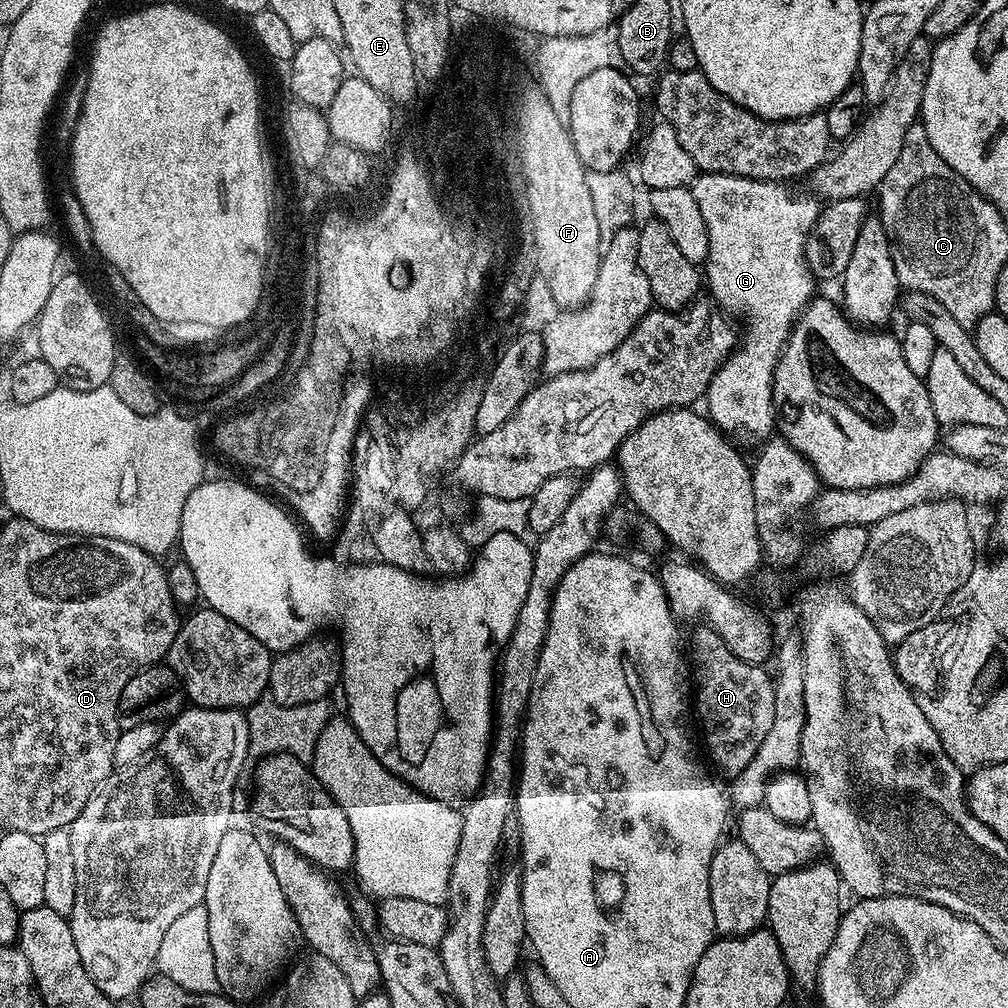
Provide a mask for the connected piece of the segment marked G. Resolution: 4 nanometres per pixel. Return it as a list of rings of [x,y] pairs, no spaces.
[[[724,172],[697,175],[690,187],[710,234],[710,250],[706,261],[707,287],[708,284],[712,287],[709,288],[710,294],[725,313],[744,319],[738,347],[716,369],[715,378],[708,388],[706,412],[712,423],[725,434],[745,432],[748,436],[768,438],[778,424],[776,399],[772,393],[776,367],[784,352],[784,345],[788,343],[792,325],[814,296],[814,277],[812,269],[808,267],[806,249],[812,228],[820,219],[822,204],[808,196],[795,196],[788,189],[791,187],[784,182],[751,180],[745,176],[727,176]]]

